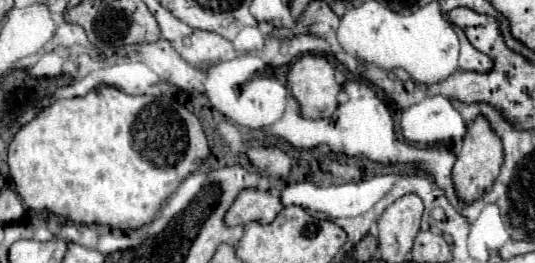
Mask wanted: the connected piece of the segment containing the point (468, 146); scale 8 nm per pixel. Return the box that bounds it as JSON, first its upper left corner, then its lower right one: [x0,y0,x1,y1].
[452,116,504,204]

